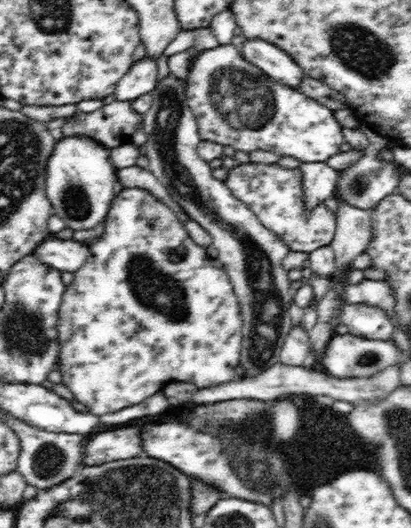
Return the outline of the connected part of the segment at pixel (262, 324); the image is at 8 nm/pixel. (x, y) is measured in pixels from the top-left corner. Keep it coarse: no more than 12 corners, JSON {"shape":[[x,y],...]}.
{"shape":[[185,82],[143,114],[147,168],[212,237],[242,377],[280,362],[291,249],[214,178]]}

